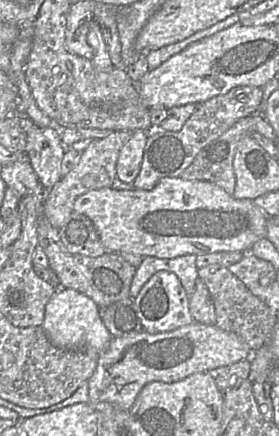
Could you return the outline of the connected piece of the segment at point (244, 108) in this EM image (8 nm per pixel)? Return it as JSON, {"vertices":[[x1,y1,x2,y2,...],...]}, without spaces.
{"vertices":[[234,87,225,94,193,103,195,110,179,131,152,128,146,140,140,172,133,182,134,188,151,190,162,178,180,177,205,145,222,135,239,119,259,111,261,100,260,87]]}

